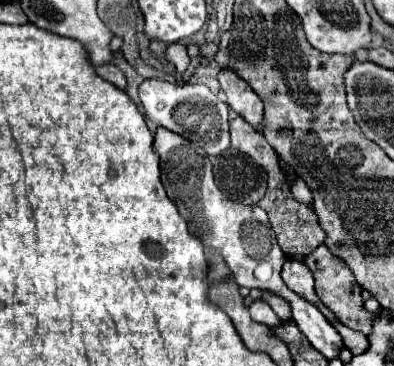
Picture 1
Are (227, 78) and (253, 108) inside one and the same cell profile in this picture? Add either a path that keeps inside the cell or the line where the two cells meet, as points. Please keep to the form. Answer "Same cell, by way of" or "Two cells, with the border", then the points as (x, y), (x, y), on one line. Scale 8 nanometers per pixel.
Same cell, by way of (242, 104)

